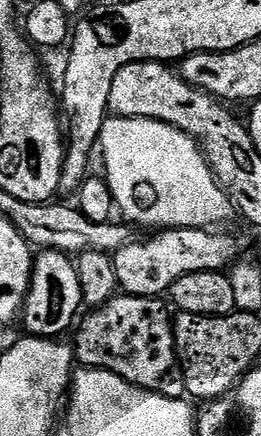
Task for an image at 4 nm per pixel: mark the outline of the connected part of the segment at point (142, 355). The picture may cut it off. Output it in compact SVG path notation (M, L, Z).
M118 294L100 308L91 309L87 315L79 321L80 329L78 324L75 329L76 340L74 339L74 356L83 367L113 372L136 388L162 394L166 398L178 400L185 395L184 371L180 369L180 363L176 360L176 343L172 329L174 316L163 299L155 296Z

